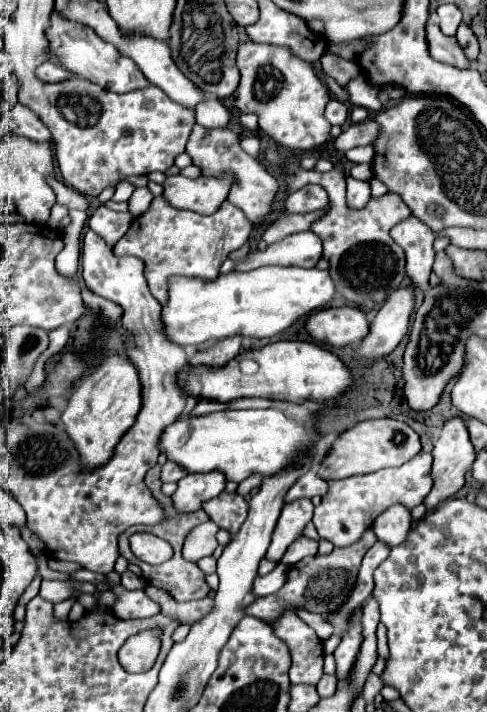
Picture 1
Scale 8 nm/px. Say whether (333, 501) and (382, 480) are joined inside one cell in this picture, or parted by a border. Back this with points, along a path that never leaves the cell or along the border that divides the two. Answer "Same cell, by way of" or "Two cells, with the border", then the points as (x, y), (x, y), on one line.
Same cell, by way of (359, 488)

